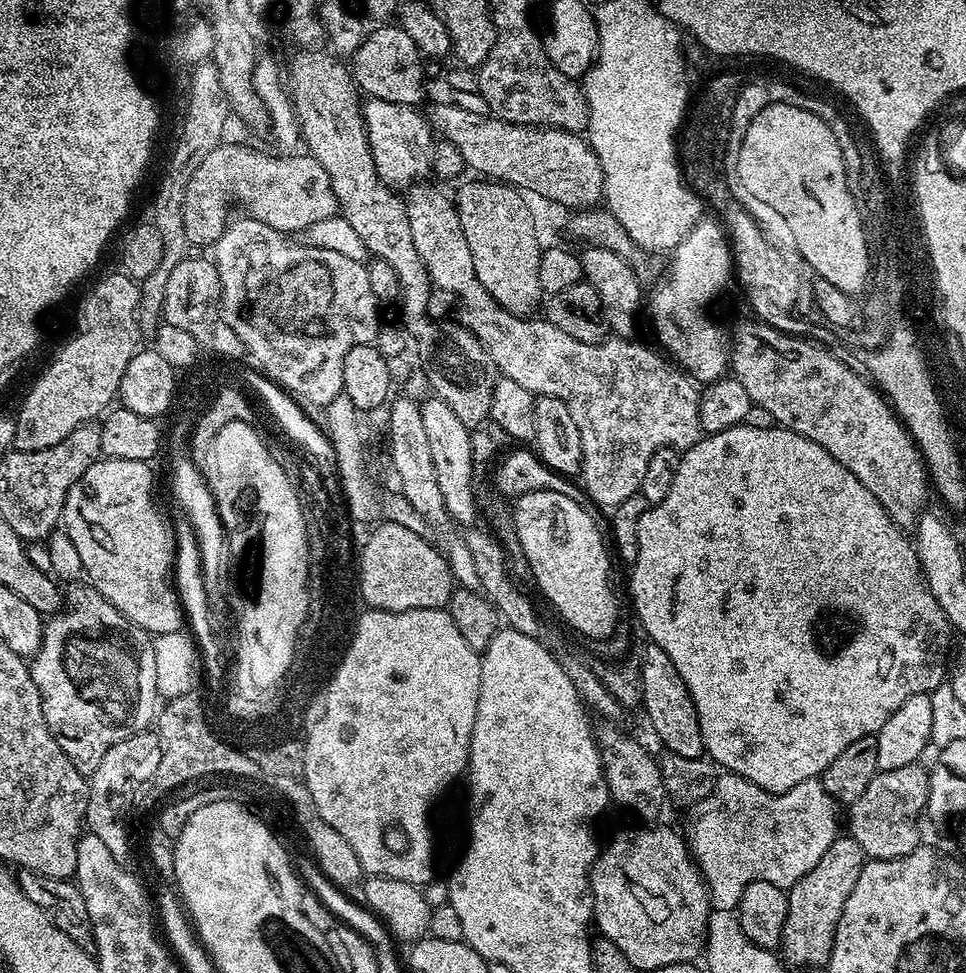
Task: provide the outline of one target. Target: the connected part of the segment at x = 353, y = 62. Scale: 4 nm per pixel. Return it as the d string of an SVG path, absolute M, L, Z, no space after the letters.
M399 26L376 28L365 35L360 48L350 57L350 71L356 87L365 97L394 102L395 104L419 105L424 96L426 79L423 74L424 60L414 38Z

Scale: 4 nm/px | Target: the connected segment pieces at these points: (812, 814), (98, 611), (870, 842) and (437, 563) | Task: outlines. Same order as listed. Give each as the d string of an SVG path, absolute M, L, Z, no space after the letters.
M717 775L710 794L687 809L688 821L682 827L682 835L702 877L711 907L715 910L739 909L745 886L755 880L774 882L774 886L785 890L791 888L802 874L818 866L818 858L822 858L822 854L830 850L830 842L836 840L836 811L836 801L819 779L798 782L798 786L790 790L775 793L762 790L741 776Z
M78 586L69 587L72 589L68 596L66 592L66 607L45 623L40 649L31 657L30 667L34 686L38 686L42 698L46 726L50 726L58 746L62 746L79 772L91 774L102 754L106 754L114 742L122 742L122 738L145 731L157 719L154 646L147 630L130 622L130 618L123 616L98 589L74 587Z
M917 763L901 769L879 771L861 798L849 805L847 833L863 848L865 857L889 860L904 857L921 845L920 820L929 794L929 773Z
M407 523L396 527L381 528L376 536L372 537L372 544L369 545L368 551L358 559L358 574L360 570L360 596L365 600L365 605L368 608L381 608L387 612L401 612L402 610L422 610L423 608L444 608L447 605L448 599L451 598L454 591L454 579L451 574L451 568L448 565L448 557L443 551L440 552L428 540L423 540L414 529L410 528Z

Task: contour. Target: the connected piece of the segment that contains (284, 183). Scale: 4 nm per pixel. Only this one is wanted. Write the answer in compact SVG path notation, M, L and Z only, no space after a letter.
M221 142L217 148L210 150L206 158L194 170L194 178L190 178L190 186L186 186L186 198L182 202L182 226L186 230L189 245L215 245L216 239L223 233L229 223L228 207L240 203L247 215L253 220L260 220L276 232L292 234L306 230L314 222L322 222L326 218L337 215L334 190L330 186L330 178L322 166L311 154L304 156L263 156L260 152L251 152L240 144Z

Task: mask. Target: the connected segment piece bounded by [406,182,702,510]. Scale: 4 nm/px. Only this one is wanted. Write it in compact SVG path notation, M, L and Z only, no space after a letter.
M416 182L407 189L406 211L410 234L414 234L414 247L418 249L418 258L422 258L426 266L428 279L436 288L451 292L458 301L459 323L470 334L474 334L474 338L478 338L492 360L493 369L500 376L514 378L514 382L526 386L526 390L536 396L553 396L566 402L566 410L570 410L574 426L578 426L578 438L582 438L584 457L578 476L586 496L594 503L601 504L605 510L611 510L626 502L626 498L639 493L642 474L646 474L650 458L657 450L687 450L700 441L700 393L687 372L661 355L655 347L652 349L638 344L637 339L604 338L599 344L587 344L578 338L570 338L570 334L558 330L558 326L551 324L547 318L534 320L535 318L525 318L504 309L482 286L474 272L470 248L466 234L462 234L462 222L456 213L455 203L449 197L447 200L434 185L428 184L425 188L422 185L423 183Z

